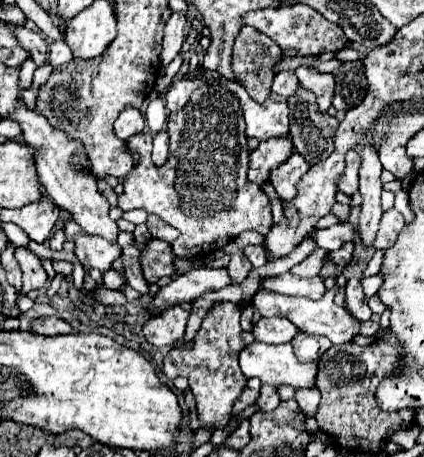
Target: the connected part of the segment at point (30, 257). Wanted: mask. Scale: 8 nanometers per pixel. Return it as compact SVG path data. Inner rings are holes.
M18 247L18 249L16 249L16 259L18 259L20 269L22 269L22 273L24 273L20 293L30 293L30 291L34 291L34 289L46 287L48 275L46 275L46 271L42 269L40 259L38 259L30 249Z

